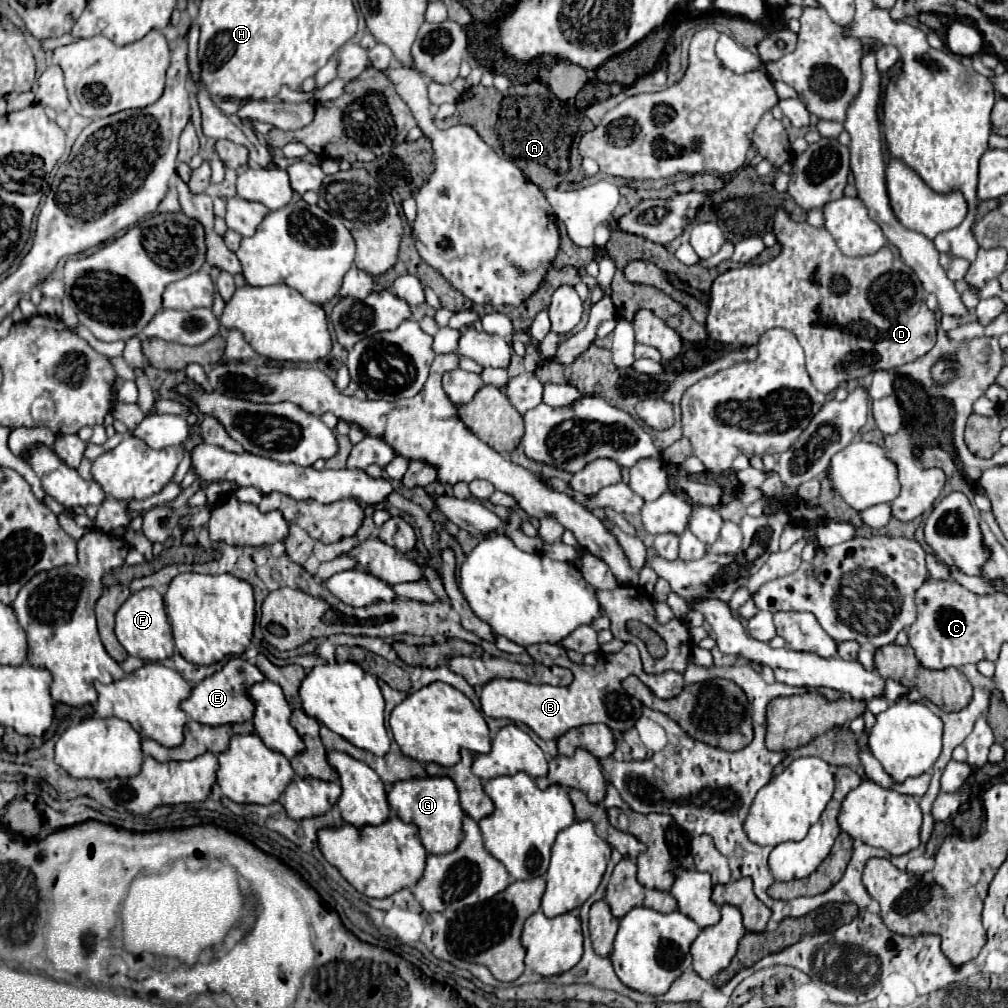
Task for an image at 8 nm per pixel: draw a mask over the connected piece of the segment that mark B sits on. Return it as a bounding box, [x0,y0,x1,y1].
[479,643,685,739]

